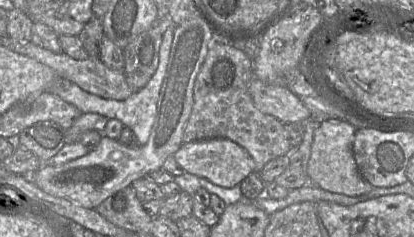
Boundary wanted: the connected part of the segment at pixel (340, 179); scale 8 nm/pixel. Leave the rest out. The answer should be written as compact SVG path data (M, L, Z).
M326 120L314 132L311 155L307 164L307 176L319 188L357 197L367 194L373 187L358 171L352 146L357 128L347 120Z

